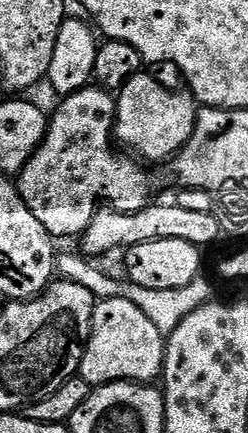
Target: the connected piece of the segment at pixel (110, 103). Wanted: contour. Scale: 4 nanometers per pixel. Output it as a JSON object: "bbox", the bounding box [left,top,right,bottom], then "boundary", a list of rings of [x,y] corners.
{"bbox":[16,84,151,239],"boundary":[[[91,84],[80,92],[65,95],[59,102],[62,103],[55,108],[54,114],[52,110],[49,115],[46,135],[40,148],[36,148],[36,152],[28,160],[22,173],[17,175],[16,185],[24,204],[28,204],[32,216],[36,216],[40,224],[44,224],[51,238],[77,239],[88,228],[92,216],[103,204],[109,204],[113,209],[122,210],[125,214],[134,214],[138,210],[143,210],[145,206],[151,205],[150,174],[145,170],[147,167],[139,164],[133,157],[125,153],[117,154],[114,151],[116,98],[111,91]]]}

